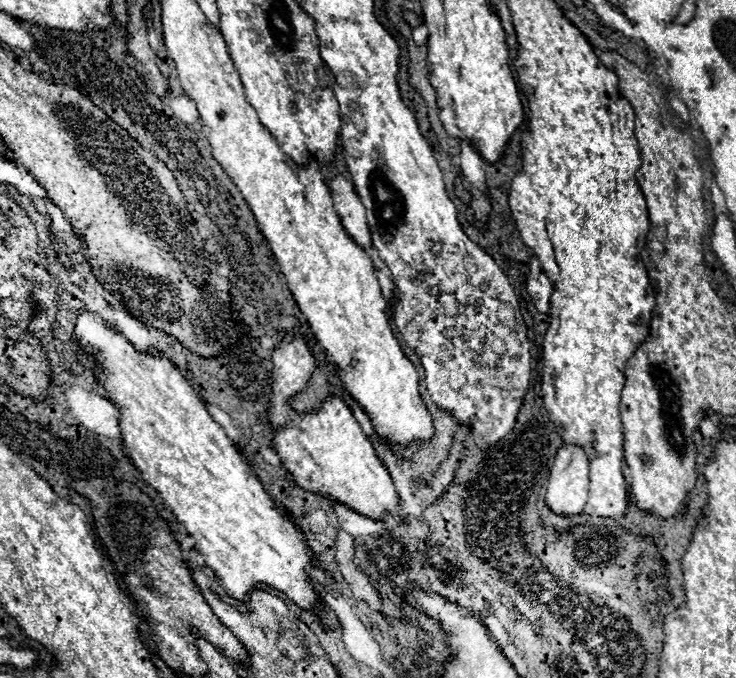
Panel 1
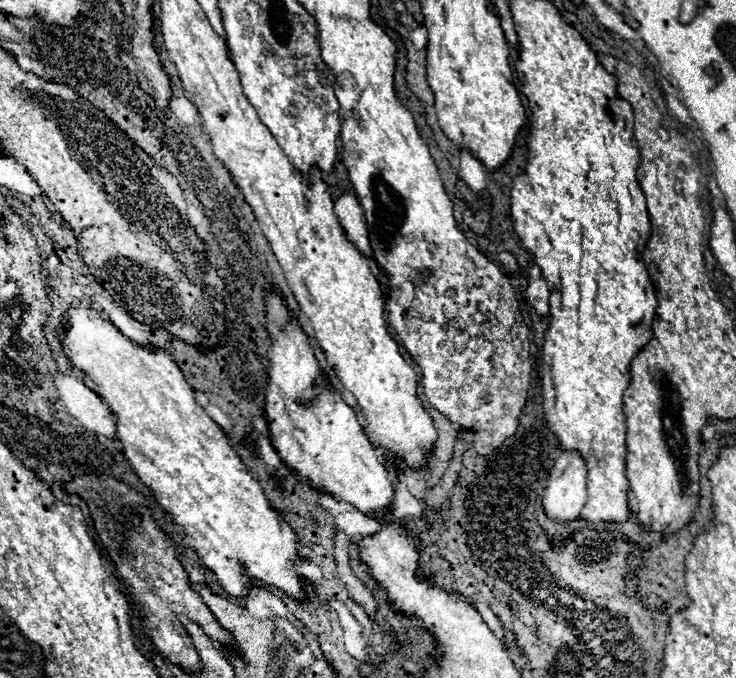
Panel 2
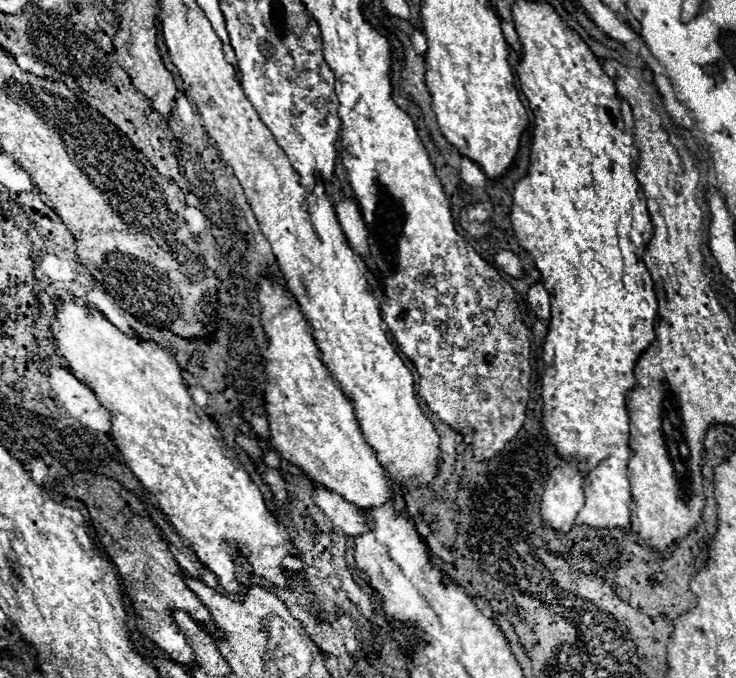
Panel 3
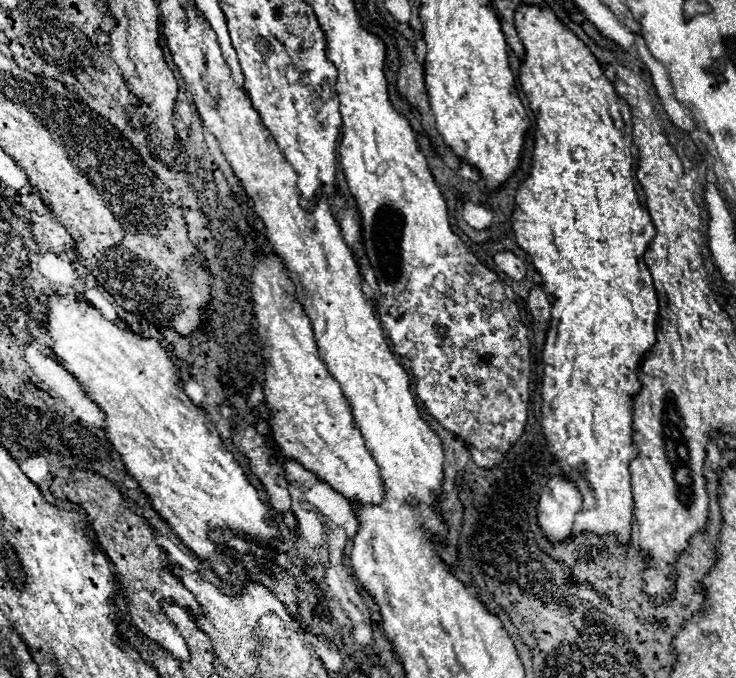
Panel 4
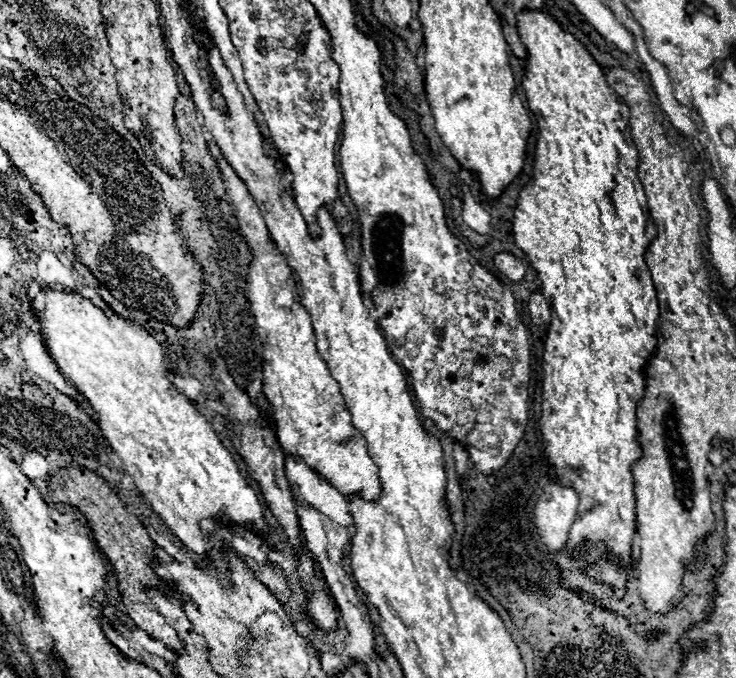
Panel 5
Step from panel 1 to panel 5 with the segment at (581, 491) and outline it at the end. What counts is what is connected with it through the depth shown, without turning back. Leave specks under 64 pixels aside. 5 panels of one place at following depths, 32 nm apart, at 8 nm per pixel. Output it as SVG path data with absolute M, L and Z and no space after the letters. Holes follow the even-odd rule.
M548 484L534 508L534 526L548 552L560 552L566 546L570 526L578 510L578 496L572 488Z

